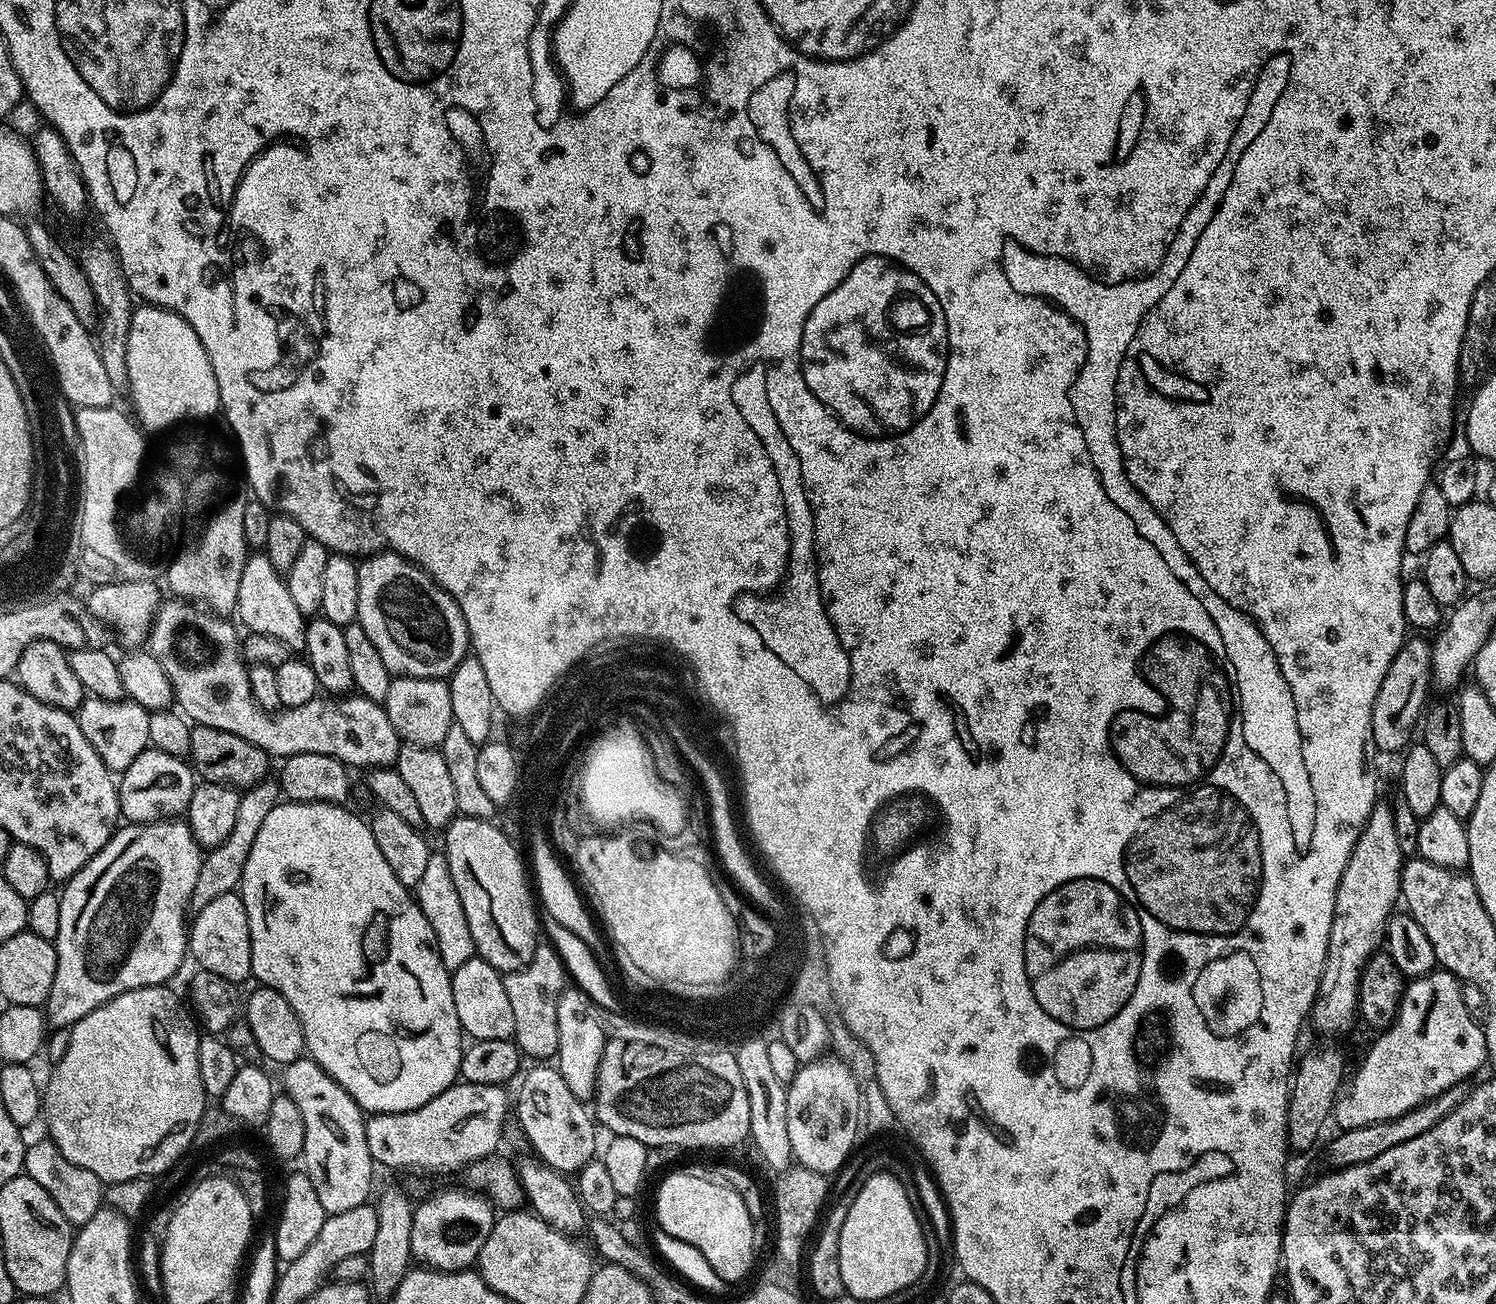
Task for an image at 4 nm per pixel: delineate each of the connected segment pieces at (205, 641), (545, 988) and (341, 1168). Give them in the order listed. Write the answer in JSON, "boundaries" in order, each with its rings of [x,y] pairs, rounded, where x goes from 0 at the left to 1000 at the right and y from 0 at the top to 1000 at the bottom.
{"boundaries":[[[[122,459],[114,459],[110,459],[105,468],[102,475],[102,482],[99,484],[98,497],[102,501],[106,511],[108,511],[115,527],[117,539],[120,539],[120,545],[129,556],[137,555],[143,557],[143,560],[154,560],[154,563],[164,566],[164,569],[172,572],[182,581],[192,581],[197,578],[218,578],[221,581],[228,583],[235,590],[264,587],[269,568],[263,560],[256,539],[240,532],[213,532],[202,541],[187,543],[182,546],[174,543],[167,526],[166,510],[161,501],[162,488],[158,485],[158,479],[155,479],[154,475],[146,472]]],[[[359,723],[358,731],[348,745],[337,748],[338,763],[344,774],[344,797],[346,804],[356,814],[366,814],[373,805],[373,765],[378,757],[378,743],[368,723]]],[[[201,811],[196,816],[189,817],[190,834],[189,840],[193,840],[202,851],[202,860],[205,863],[205,876],[202,884],[203,898],[206,900],[207,906],[210,906],[210,913],[213,915],[213,919],[215,922],[217,930],[229,931],[229,928],[237,928],[237,925],[242,925],[247,923],[249,916],[249,913],[249,896],[250,890],[247,885],[247,879],[245,879],[245,863],[243,863],[244,854],[238,847],[237,842],[215,821],[207,811]]]]}

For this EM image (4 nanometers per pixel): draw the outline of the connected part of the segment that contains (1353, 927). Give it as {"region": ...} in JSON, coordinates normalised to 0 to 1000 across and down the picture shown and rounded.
{"region":[[[920,615],[894,676],[886,739],[884,744],[880,768],[877,769],[876,785],[888,794],[900,791],[903,787],[904,781],[907,781],[909,748],[913,738],[926,723],[928,705],[931,702],[932,693],[936,689],[936,667],[939,665],[939,659],[934,652],[930,620],[925,617],[925,615]]]}

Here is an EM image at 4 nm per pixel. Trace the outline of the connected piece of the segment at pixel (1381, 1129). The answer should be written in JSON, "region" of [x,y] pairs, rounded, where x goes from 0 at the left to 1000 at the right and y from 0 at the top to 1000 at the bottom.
{"region":[[[973,831],[959,844],[949,847],[947,850],[940,854],[934,854],[934,857],[929,857],[926,860],[918,860],[916,863],[908,863],[896,867],[893,870],[896,871],[892,872],[888,876],[885,887],[890,892],[888,893],[891,896],[901,896],[903,893],[916,891],[916,888],[921,888],[921,885],[926,885],[926,882],[929,882],[931,879],[934,879],[937,876],[943,876],[943,873],[948,873],[950,870],[953,870],[953,867],[956,867],[959,862],[964,860],[964,857],[967,857],[967,854],[973,849],[972,840],[977,840],[979,844],[981,839],[982,835],[979,831]]]}

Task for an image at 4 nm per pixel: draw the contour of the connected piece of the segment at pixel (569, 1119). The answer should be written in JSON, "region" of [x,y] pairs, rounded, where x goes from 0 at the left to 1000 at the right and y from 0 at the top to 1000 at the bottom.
{"region":[[[356,817],[356,820],[354,821],[353,823],[351,821],[350,823],[349,827],[347,829],[348,835],[346,836],[346,837],[344,837],[344,859],[345,856],[345,859],[346,861],[348,861],[348,865],[349,867],[350,867],[350,871],[352,873],[354,874],[354,877],[356,877],[356,880],[359,887],[360,889],[363,890],[364,893],[367,893],[367,894],[369,895],[370,897],[372,899],[376,899],[378,900],[384,900],[387,899],[388,896],[389,894],[392,894],[392,891],[394,891],[397,889],[397,887],[399,886],[400,883],[400,877],[398,880],[398,868],[400,869],[399,863],[397,861],[397,856],[395,852],[393,853],[392,850],[391,844],[389,844],[384,840],[382,837],[381,837],[381,833],[378,833],[378,827],[376,827],[376,824],[374,823],[374,820],[371,817]]]}

